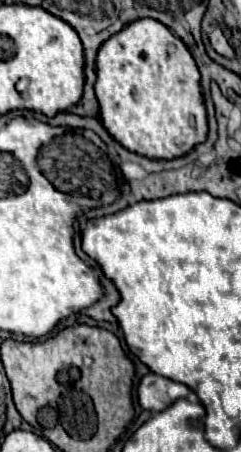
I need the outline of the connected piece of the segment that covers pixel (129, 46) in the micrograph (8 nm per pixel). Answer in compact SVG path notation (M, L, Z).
M137 19L133 23L129 23L127 27L123 27L119 33L115 33L111 39L107 39L101 49L99 49L99 55L97 55L97 81L95 81L95 93L97 93L97 101L99 101L99 117L101 117L101 123L105 125L105 129L109 131L109 135L113 139L117 139L123 147L127 147L129 151L133 153L139 153L139 155L145 155L149 159L175 159L175 157L181 157L185 153L189 153L195 145L203 143L207 139L207 113L205 113L205 103L203 103L203 95L201 95L201 73L195 65L195 59L191 57L189 49L185 47L185 43L177 37L177 35L171 35L169 27L165 27L163 23L155 21L155 19Z

